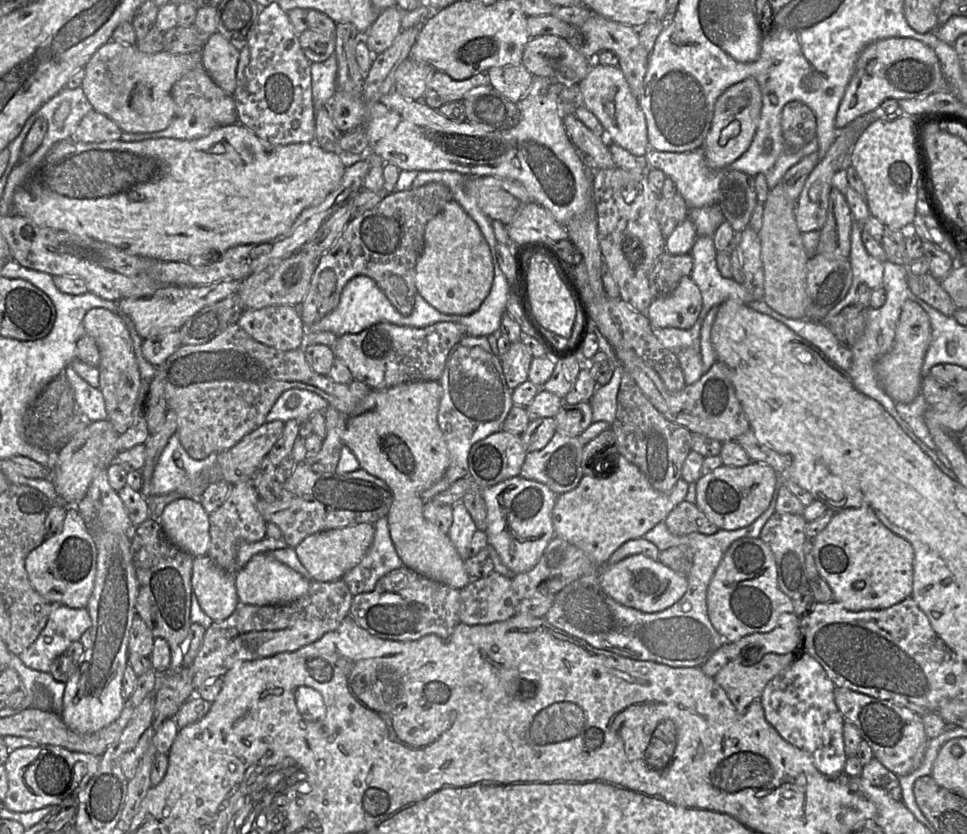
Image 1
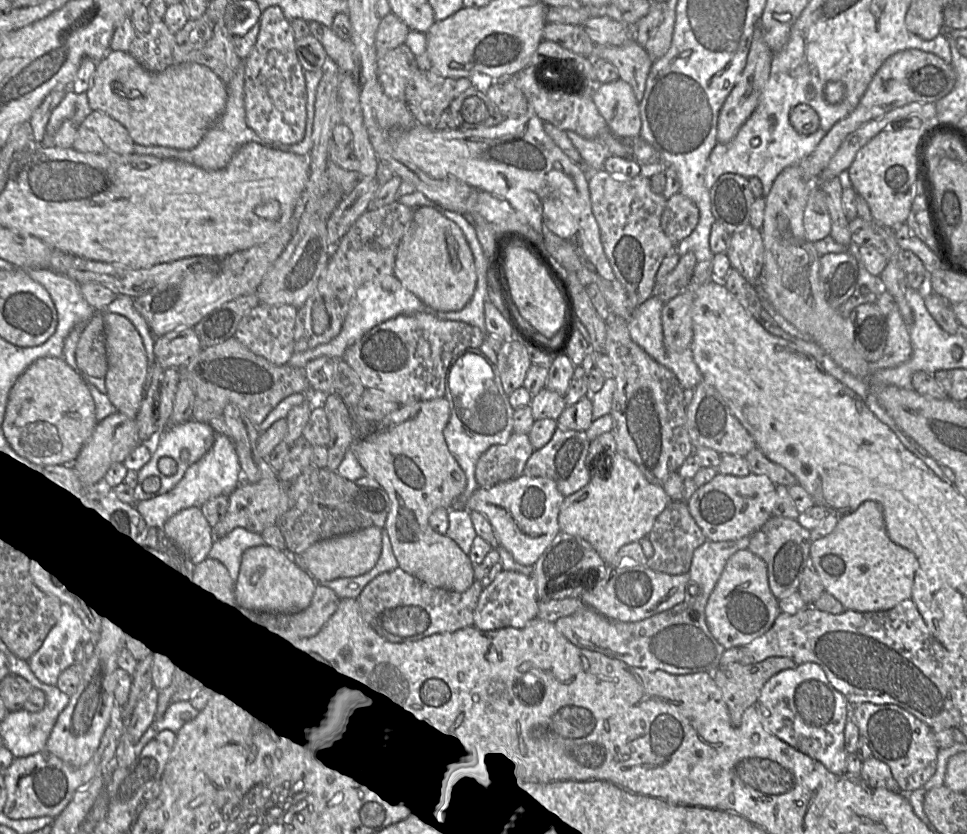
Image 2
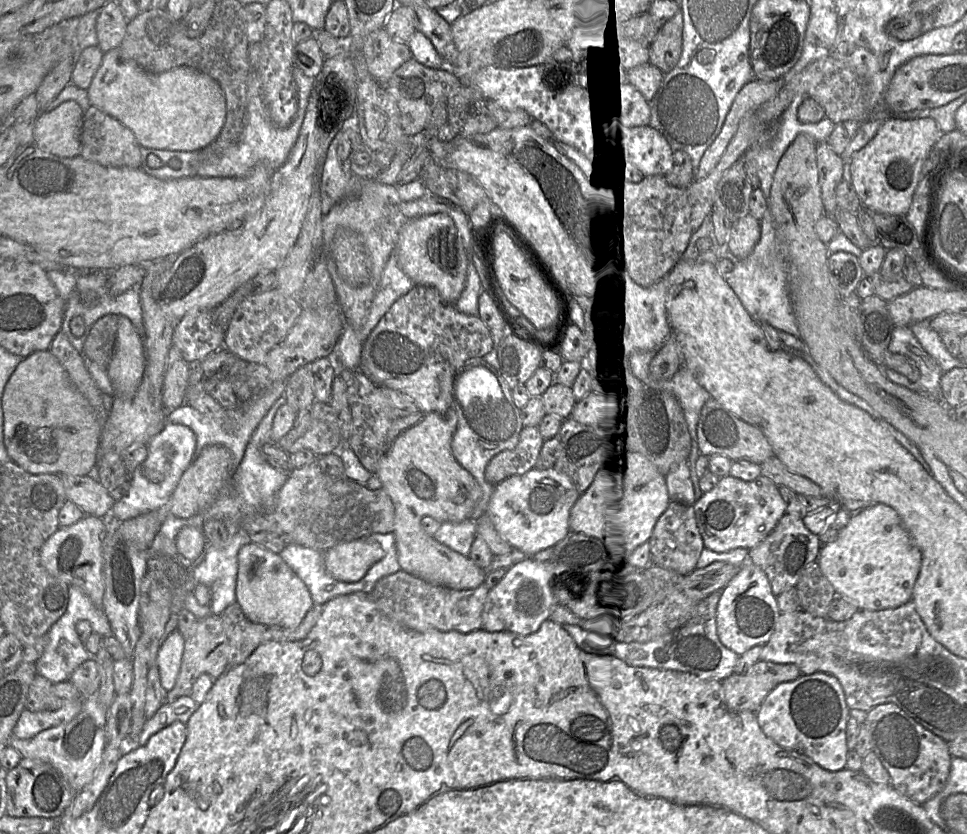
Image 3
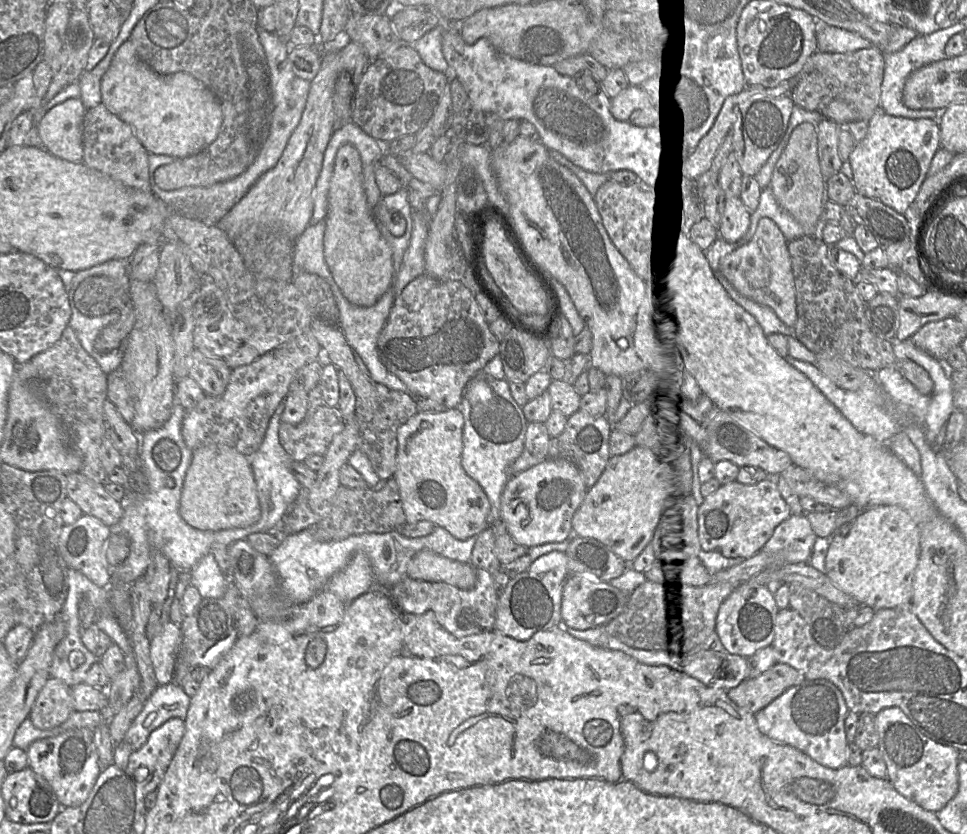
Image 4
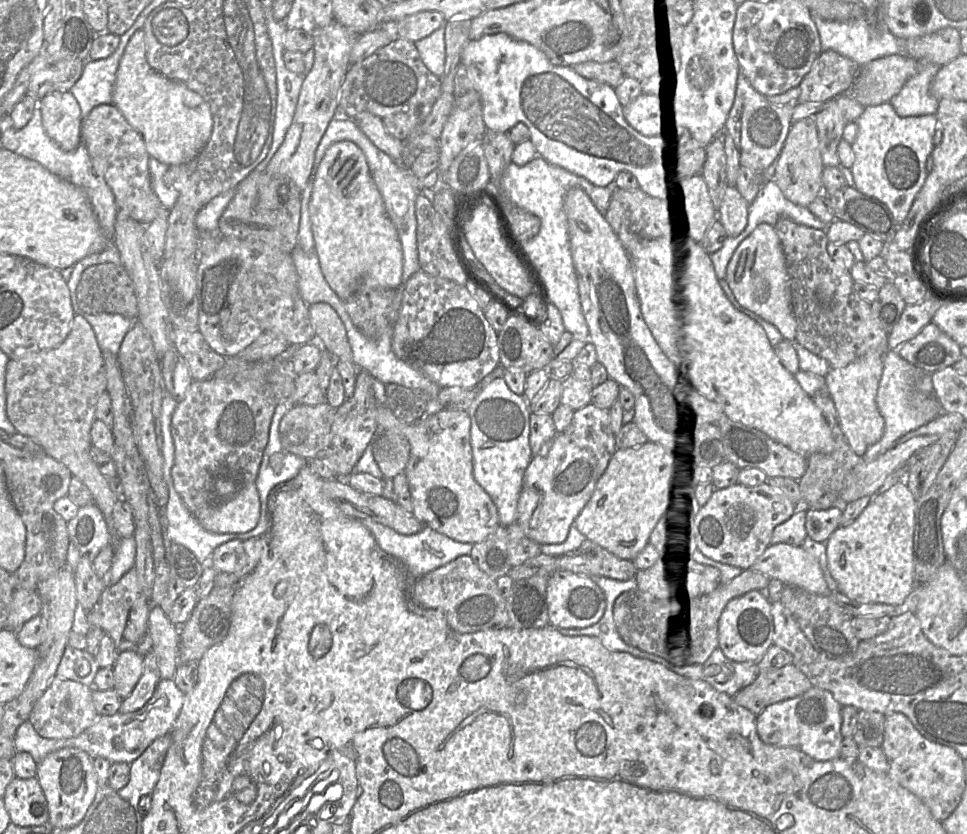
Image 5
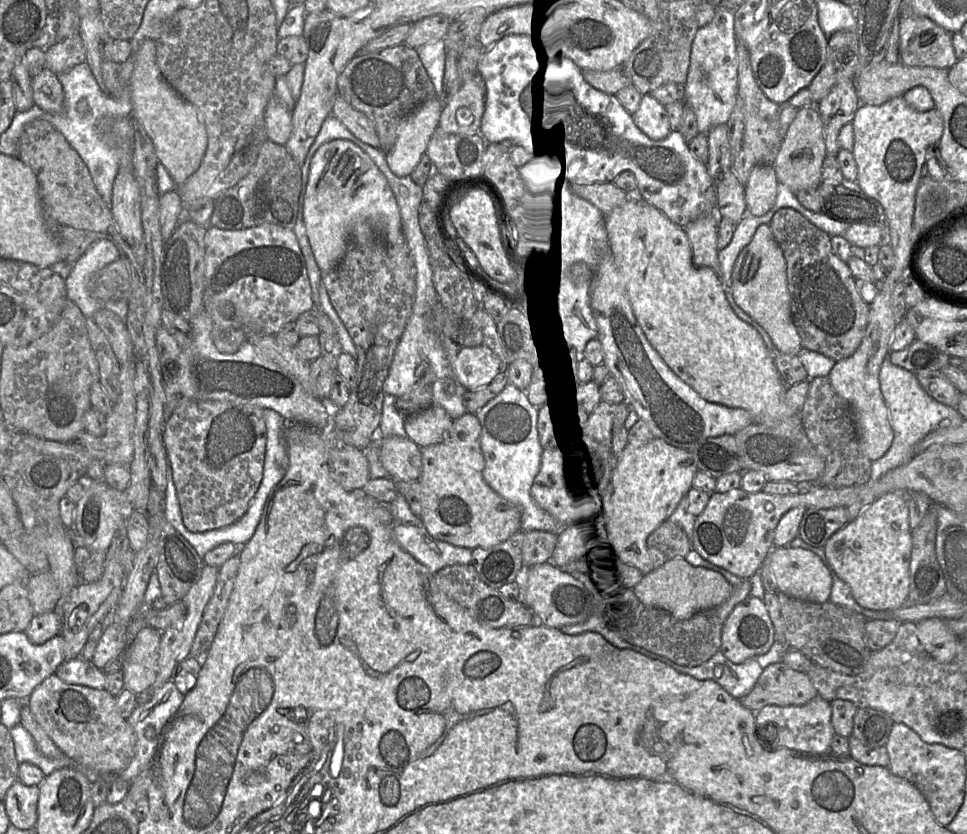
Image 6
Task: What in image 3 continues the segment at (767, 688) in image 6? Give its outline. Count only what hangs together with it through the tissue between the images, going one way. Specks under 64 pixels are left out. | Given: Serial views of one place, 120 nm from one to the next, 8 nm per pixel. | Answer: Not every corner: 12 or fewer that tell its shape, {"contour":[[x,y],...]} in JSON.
{"contour":[[758,661],[721,681],[734,711],[756,712],[795,664]]}

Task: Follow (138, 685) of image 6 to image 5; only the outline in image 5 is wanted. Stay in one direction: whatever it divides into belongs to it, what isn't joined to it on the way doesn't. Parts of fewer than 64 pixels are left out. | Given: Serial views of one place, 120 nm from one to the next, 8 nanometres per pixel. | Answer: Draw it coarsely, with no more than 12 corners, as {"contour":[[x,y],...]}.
{"contour":[[122,651],[112,669],[113,690],[124,700],[143,673],[143,656]]}

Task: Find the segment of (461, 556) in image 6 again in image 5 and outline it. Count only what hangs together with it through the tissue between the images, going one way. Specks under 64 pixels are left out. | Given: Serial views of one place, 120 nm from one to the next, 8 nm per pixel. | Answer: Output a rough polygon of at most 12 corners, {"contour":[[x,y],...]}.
{"contour":[[359,521],[415,578],[470,555],[473,544],[428,526],[405,535]]}

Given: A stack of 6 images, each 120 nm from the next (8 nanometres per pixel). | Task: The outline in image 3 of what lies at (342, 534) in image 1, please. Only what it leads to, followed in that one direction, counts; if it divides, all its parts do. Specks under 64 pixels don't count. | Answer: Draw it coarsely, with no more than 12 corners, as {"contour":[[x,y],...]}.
{"contour":[[367,538],[324,551],[326,571],[357,582],[385,557]]}

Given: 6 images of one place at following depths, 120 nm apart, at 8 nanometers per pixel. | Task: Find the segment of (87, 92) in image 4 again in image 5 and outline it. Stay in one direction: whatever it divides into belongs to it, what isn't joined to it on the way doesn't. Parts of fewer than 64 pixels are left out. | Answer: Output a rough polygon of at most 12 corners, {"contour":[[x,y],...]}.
{"contour":[[125,44],[107,58],[88,58],[69,90],[82,121],[96,106],[112,104]]}

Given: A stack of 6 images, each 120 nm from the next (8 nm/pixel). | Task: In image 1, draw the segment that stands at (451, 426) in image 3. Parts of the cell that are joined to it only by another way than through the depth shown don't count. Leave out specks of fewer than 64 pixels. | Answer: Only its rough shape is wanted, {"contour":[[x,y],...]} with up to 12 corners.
{"contour":[[443,388],[371,390],[340,437],[393,495],[404,566],[461,589],[465,563],[424,518],[422,493],[450,464]]}

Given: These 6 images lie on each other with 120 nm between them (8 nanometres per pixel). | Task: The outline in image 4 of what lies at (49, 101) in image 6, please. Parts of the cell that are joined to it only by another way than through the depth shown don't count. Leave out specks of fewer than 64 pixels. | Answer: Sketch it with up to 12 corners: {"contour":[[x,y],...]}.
{"contour":[[80,98],[45,110],[44,149],[82,163],[86,108]]}

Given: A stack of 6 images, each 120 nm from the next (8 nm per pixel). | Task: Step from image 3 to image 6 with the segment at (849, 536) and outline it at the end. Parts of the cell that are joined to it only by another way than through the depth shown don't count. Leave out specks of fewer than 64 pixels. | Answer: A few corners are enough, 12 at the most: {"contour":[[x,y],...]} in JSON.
{"contour":[[903,492],[877,498],[823,546],[863,608],[908,598]]}

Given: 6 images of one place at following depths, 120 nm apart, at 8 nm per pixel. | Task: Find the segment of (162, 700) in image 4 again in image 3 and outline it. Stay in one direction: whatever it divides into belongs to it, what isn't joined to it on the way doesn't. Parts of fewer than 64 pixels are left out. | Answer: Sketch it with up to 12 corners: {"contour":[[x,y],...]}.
{"contour":[[190,696],[164,703],[145,721],[138,745],[175,721],[186,725],[198,706]]}

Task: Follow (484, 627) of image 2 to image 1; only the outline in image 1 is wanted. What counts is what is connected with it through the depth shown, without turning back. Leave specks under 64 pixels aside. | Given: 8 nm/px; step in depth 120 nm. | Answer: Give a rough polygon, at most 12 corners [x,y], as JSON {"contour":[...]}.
{"contour":[[492,571],[460,589],[460,622],[505,621],[519,600]]}

